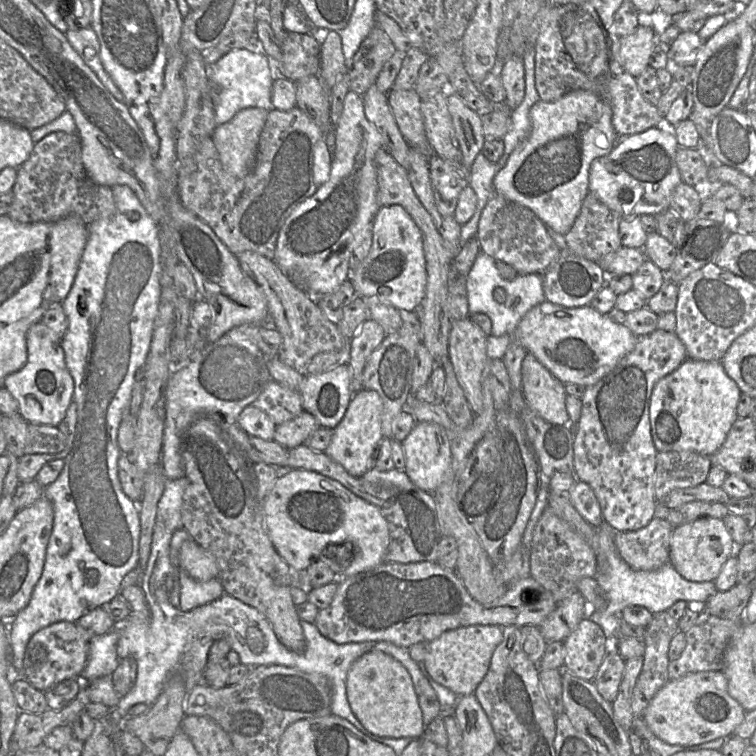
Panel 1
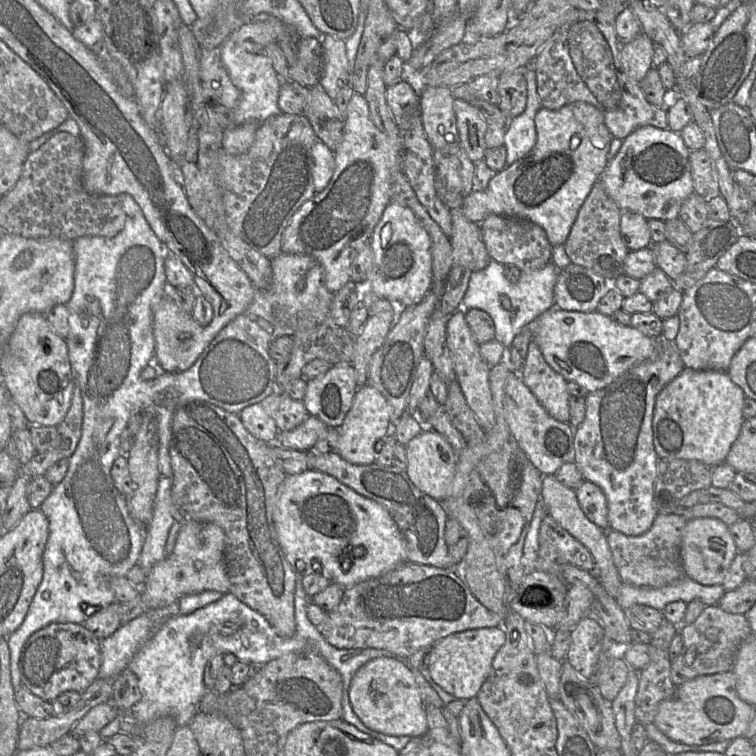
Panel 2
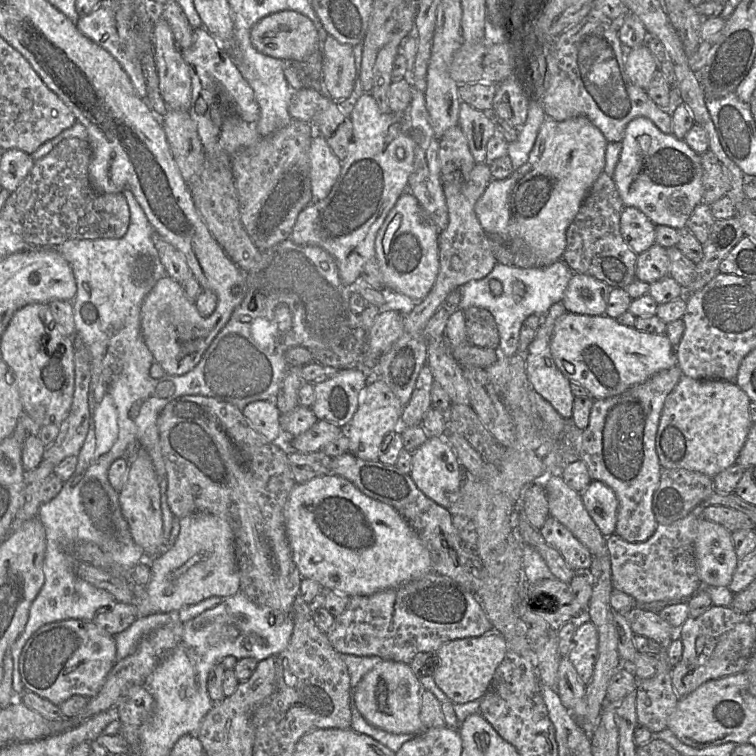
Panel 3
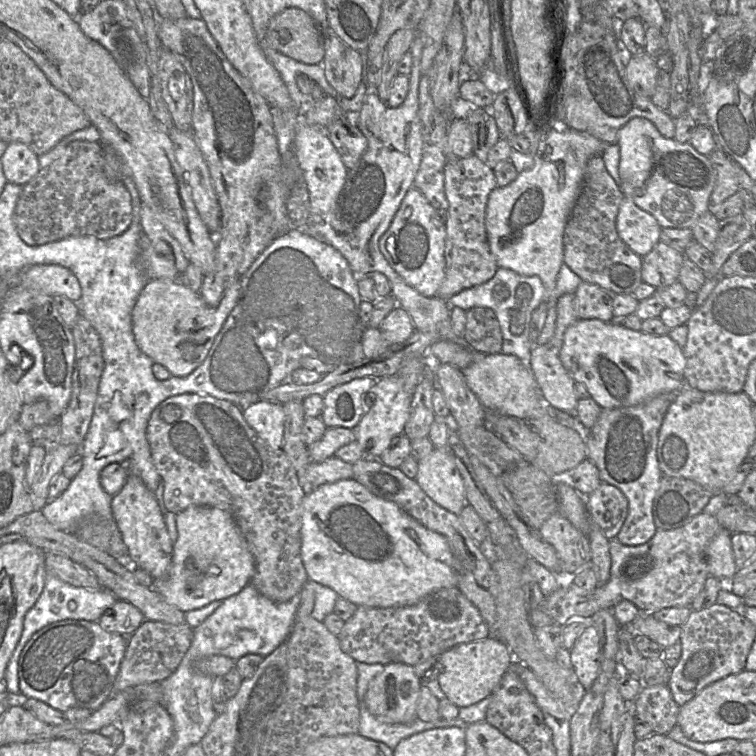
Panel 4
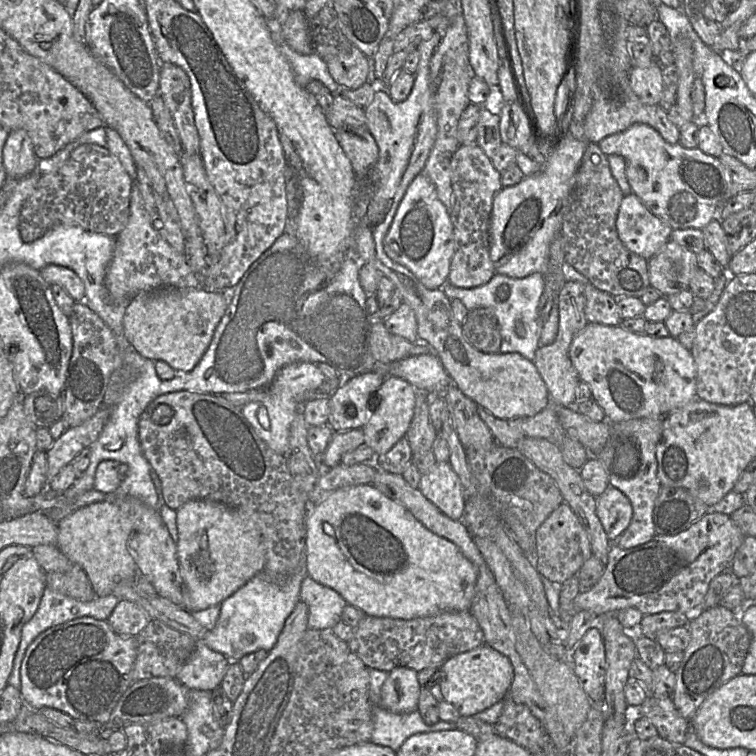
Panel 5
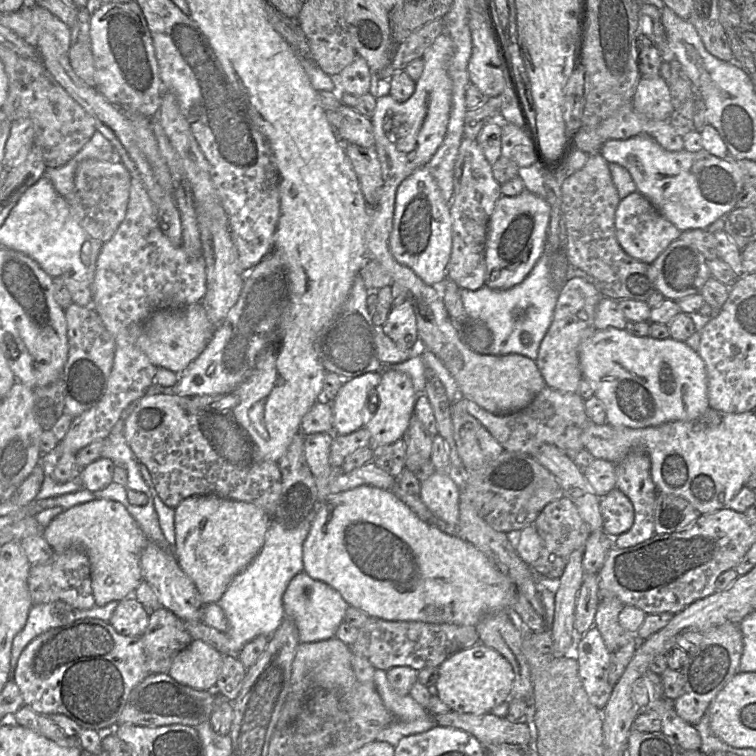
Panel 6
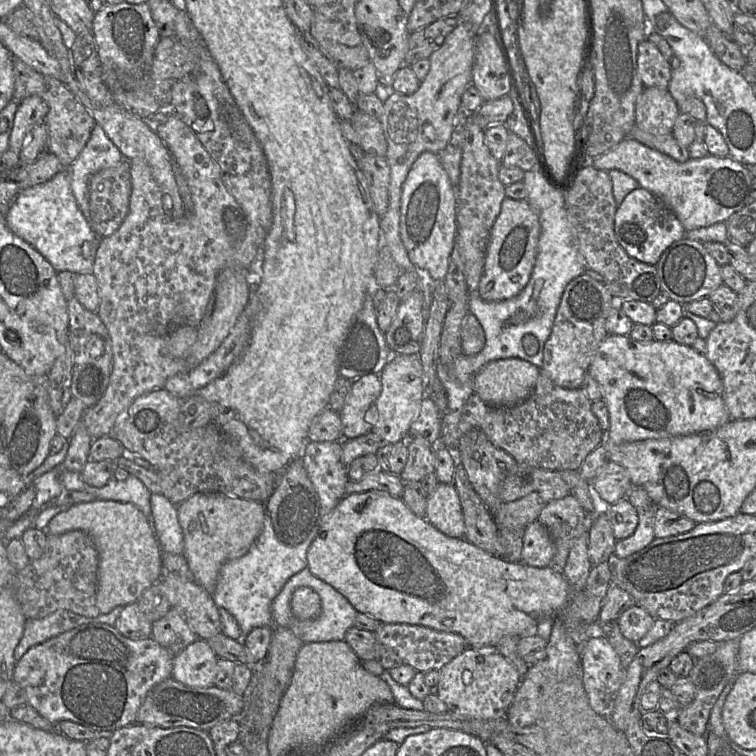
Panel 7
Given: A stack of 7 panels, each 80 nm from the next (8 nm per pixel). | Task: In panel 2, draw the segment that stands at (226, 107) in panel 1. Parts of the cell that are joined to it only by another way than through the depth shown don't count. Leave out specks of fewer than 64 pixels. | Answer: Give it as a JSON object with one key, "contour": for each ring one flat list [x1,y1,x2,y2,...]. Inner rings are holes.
{"contour":[[231,35,223,42,220,56,232,83,240,91,240,99,231,114,230,126,237,126,246,122,263,123,267,118,280,112,278,106,279,90,282,79,273,68,271,59,265,54,249,53,239,48]]}

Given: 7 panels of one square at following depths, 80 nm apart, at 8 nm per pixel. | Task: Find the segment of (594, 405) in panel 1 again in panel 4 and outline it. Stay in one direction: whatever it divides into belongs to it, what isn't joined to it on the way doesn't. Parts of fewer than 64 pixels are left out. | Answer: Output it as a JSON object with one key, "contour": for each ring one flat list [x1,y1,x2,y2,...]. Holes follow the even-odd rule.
{"contour":[[659,394,635,406,603,408,587,432,587,459,598,468,601,481,617,487,628,500,628,514,617,534,617,539,624,545,644,544,657,531,653,501,662,478,657,458,658,436,675,394]]}

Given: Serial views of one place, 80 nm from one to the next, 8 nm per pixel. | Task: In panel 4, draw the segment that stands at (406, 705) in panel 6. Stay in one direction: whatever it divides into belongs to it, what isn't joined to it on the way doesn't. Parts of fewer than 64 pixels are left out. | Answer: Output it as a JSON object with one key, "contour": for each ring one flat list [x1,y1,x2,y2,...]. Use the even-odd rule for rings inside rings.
{"contour":[[361,703,360,707,360,724,358,734,387,745,391,750,395,750,399,743,415,734,419,734,428,730,457,727,466,729,467,725,461,719,444,720,440,719,434,723,415,719,410,724,389,724,376,719,367,709,365,703]]}

